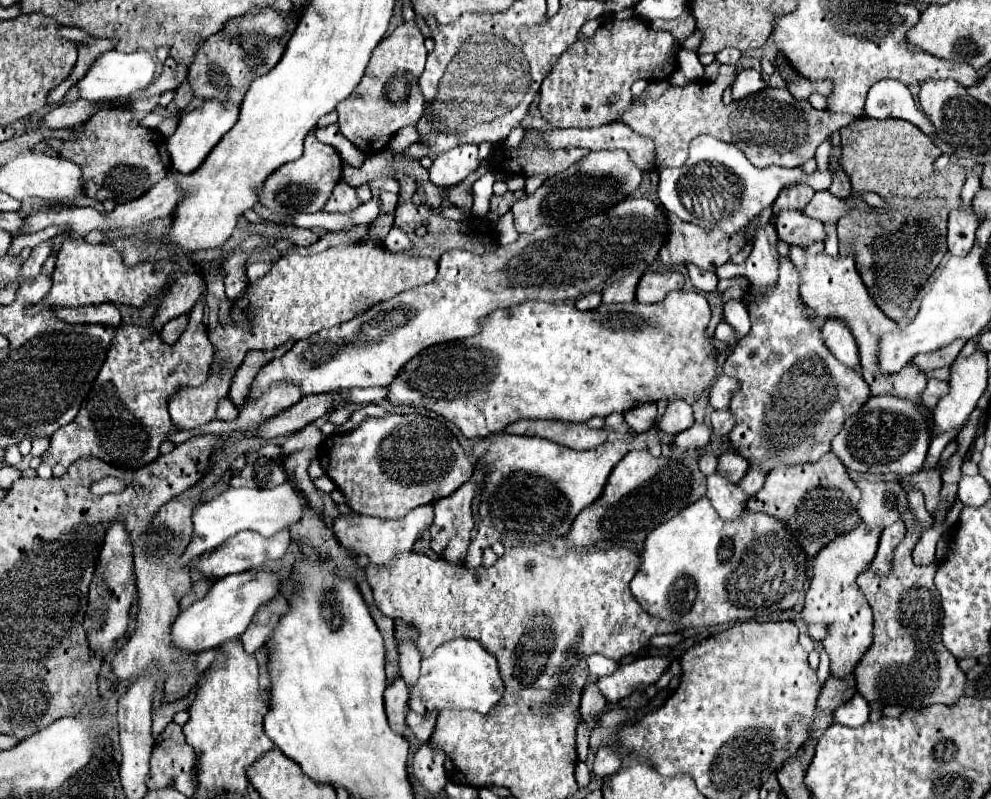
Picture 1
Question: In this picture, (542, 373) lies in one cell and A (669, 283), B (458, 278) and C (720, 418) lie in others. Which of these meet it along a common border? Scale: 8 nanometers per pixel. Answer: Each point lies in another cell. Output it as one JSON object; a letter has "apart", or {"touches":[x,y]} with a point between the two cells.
{"A":{"touches":[657,301]},"B":{"touches":[479,330]},"C":"apart"}

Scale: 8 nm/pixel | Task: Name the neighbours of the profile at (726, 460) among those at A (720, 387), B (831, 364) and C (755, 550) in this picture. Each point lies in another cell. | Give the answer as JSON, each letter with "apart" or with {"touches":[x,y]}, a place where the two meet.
{"A":"apart","B":{"touches":[743,457]},"C":"apart"}

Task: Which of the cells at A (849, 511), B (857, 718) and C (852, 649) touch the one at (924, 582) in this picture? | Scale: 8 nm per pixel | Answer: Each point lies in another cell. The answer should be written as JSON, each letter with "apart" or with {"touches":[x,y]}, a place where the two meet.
{"A":"apart","B":{"touches":[863,697]},"C":{"touches":[872,617]}}

